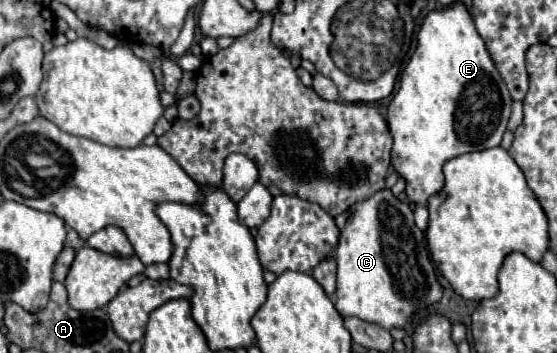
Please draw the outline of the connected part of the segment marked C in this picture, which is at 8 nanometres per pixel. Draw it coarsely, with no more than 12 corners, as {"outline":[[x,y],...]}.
{"outline":[[391,189],[349,207],[343,317],[385,329],[441,299],[425,235]]}

